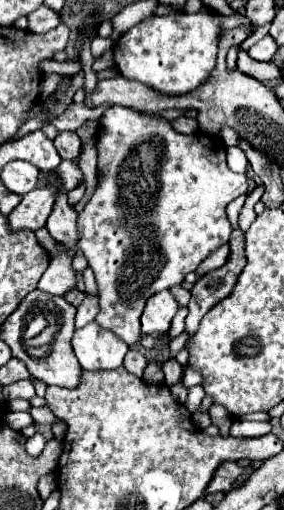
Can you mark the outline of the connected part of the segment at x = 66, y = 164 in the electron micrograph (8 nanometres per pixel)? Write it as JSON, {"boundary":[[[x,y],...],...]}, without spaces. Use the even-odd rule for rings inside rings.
{"boundary":[[[62,161],[62,165],[56,171],[58,171],[58,175],[62,175],[64,191],[70,191],[72,187],[76,187],[84,179],[82,177],[82,171],[78,167],[74,167],[72,161]]]}

